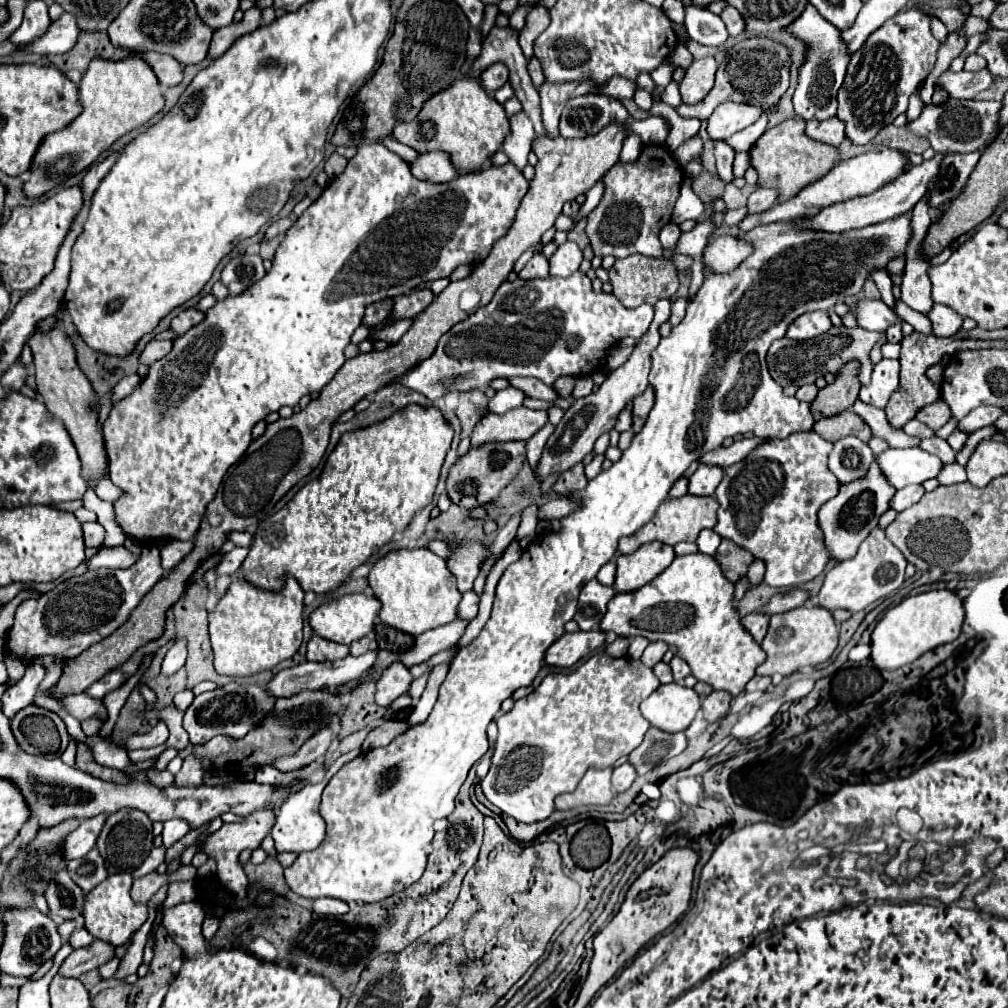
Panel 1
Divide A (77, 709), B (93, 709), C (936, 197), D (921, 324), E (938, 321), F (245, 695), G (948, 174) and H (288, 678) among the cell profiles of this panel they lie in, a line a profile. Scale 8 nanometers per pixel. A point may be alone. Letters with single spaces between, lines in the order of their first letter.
A B
C G
D
E
F
H

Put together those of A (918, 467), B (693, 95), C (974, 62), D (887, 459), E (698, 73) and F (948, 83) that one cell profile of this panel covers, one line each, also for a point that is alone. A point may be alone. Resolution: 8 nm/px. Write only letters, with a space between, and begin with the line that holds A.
A D
B E
C
F

